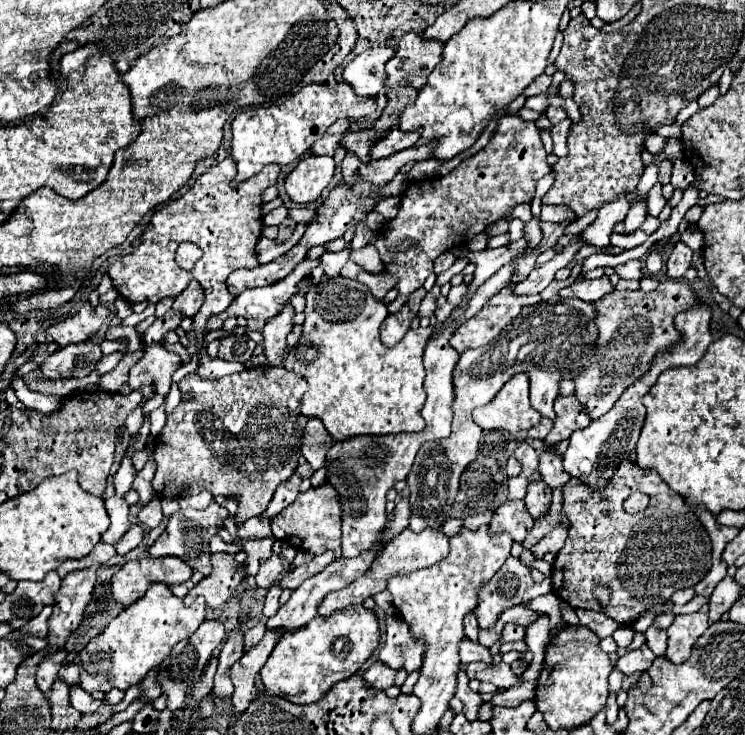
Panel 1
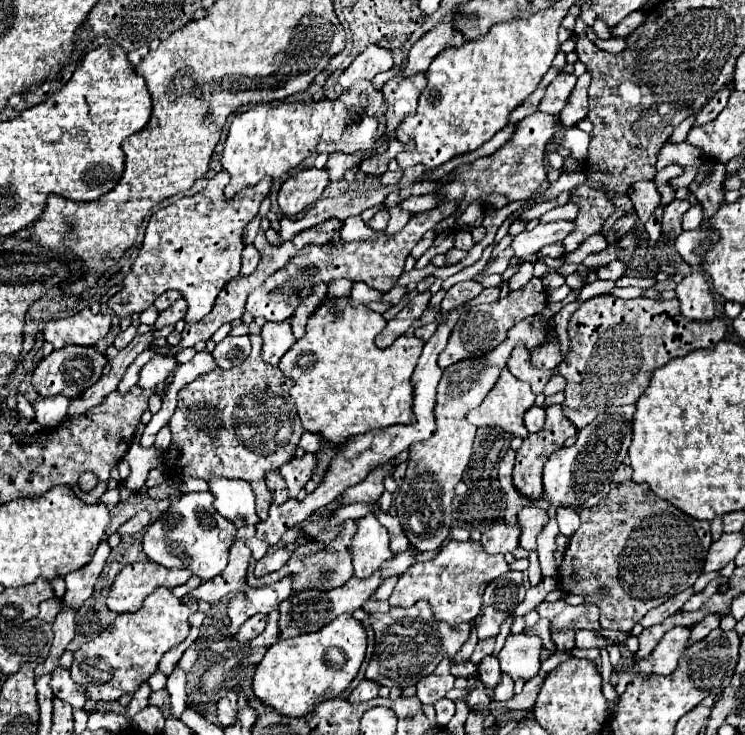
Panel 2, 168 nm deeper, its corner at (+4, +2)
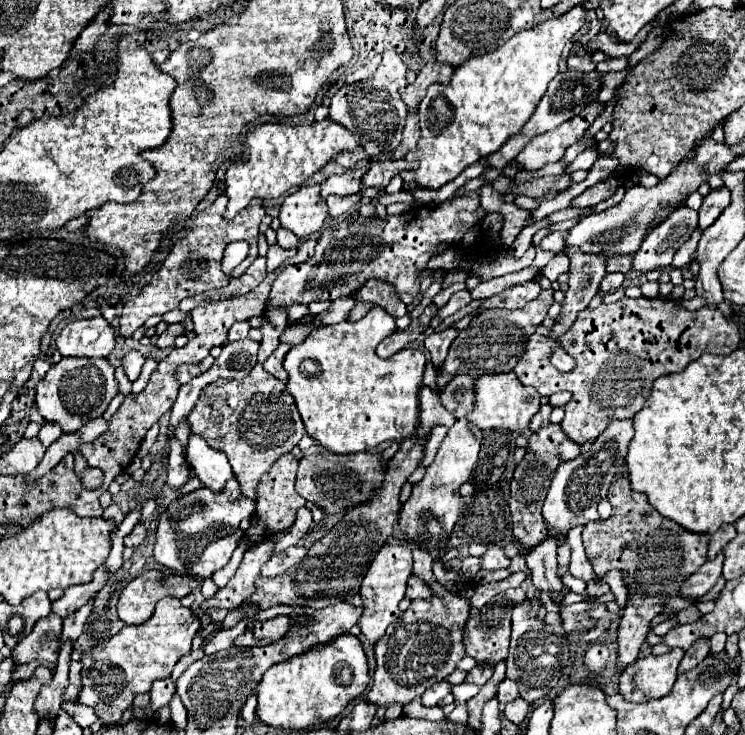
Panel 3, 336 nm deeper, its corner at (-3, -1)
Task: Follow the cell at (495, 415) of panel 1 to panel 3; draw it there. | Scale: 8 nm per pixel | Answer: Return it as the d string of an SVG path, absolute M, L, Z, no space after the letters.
M515 372L507 374L483 374L475 380L475 402L473 412L467 414L467 420L471 420L481 430L487 428L505 428L505 430L525 430L529 428L529 420L539 410L539 392L531 386L523 386Z

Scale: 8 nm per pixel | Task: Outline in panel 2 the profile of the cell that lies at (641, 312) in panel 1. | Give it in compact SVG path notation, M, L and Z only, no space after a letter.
M598 295L584 301L570 317L570 353L558 369L532 369L524 345L514 347L508 359L508 369L520 381L530 383L536 395L542 393L550 375L560 371L568 381L566 399L562 403L564 413L576 429L582 429L604 413L606 407L636 403L658 367L664 367L670 359L684 357L690 351L714 347L724 339L724 333L726 325L722 325L720 319L700 325L698 321L686 321L680 317L678 299L620 299L614 295Z

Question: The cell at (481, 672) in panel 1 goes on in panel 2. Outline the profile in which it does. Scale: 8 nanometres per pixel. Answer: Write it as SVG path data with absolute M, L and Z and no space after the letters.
M462 661L462 663L454 663L452 665L452 675L454 677L470 677L472 673L476 673L476 665L472 661Z

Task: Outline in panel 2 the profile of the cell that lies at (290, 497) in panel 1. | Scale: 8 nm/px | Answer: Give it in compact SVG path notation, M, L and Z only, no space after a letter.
M306 453L304 457L300 459L294 459L290 461L288 465L282 465L280 467L280 473L288 485L288 495L290 499L296 499L298 491L308 483L308 479L312 477L314 473L314 467L316 467L316 457L312 453Z

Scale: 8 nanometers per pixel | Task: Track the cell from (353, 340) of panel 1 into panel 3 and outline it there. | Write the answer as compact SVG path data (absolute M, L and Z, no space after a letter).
M371 308L357 322L341 322L333 326L321 326L313 330L303 344L291 346L285 356L283 368L289 374L287 392L293 396L295 406L305 424L307 436L317 440L329 452L355 454L375 448L381 442L403 440L417 428L417 390L423 380L425 354L419 350L401 350L395 356L381 360L375 354L377 344L395 332L393 316L387 316L383 308Z

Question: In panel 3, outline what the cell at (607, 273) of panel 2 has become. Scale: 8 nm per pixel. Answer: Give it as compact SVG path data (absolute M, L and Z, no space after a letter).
M607 274L605 278L603 278L603 284L601 284L601 292L613 292L613 290L617 290L617 288L621 288L621 284L623 284L623 280L625 280L625 276L623 274Z

